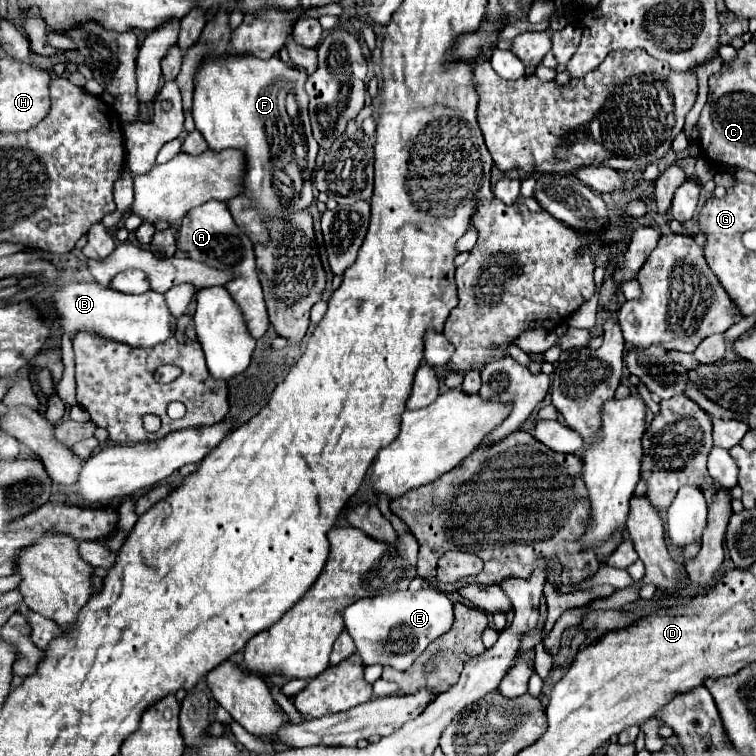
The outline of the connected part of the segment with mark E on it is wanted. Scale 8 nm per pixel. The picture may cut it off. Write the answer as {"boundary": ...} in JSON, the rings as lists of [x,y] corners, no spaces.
{"boundary":[[[422,587],[420,591],[390,591],[384,595],[358,599],[342,611],[342,619],[364,667],[382,665],[406,671],[428,647],[428,643],[450,629],[454,615],[452,601],[442,591]]]}

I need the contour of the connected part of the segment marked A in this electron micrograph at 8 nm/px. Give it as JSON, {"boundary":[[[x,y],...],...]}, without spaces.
{"boundary":[[[206,201],[202,205],[194,207],[180,223],[176,245],[178,245],[178,251],[186,253],[186,257],[190,257],[190,259],[202,261],[214,269],[232,273],[232,279],[224,287],[228,289],[228,293],[236,301],[236,305],[240,307],[250,335],[254,339],[260,339],[268,329],[268,313],[266,313],[266,305],[262,299],[262,285],[260,285],[260,279],[256,273],[256,265],[252,267],[252,261],[254,261],[252,243],[236,227],[236,223],[228,211],[228,205],[222,201]]]}

